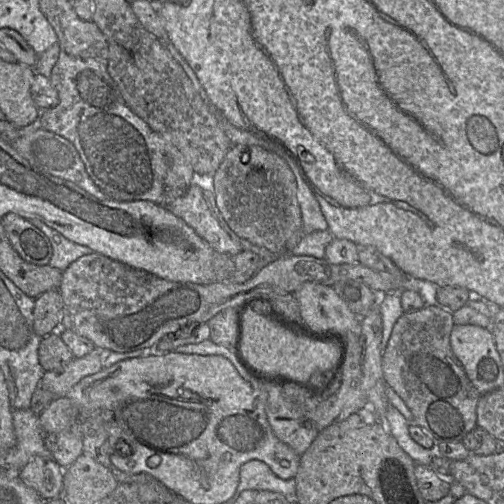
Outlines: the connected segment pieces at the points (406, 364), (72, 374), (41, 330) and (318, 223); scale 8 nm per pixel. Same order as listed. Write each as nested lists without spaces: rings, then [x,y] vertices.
[[[425,306],[420,310],[416,310],[413,312],[405,312],[403,313],[398,320],[395,322],[389,341],[386,345],[385,350],[382,355],[382,369],[384,373],[384,378],[386,384],[392,388],[397,395],[403,400],[406,406],[413,414],[413,423],[419,427],[421,427],[435,442],[435,451],[436,444],[441,442],[461,442],[464,436],[477,427],[477,403],[481,397],[481,394],[477,391],[477,389],[473,386],[469,378],[467,377],[462,365],[458,361],[457,357],[454,355],[451,343],[450,336],[452,329],[455,323],[453,320],[453,314],[444,309],[441,306]]]
[[[95,348],[82,358],[74,357],[61,369],[45,372],[40,388],[51,392],[56,397],[66,397],[66,394],[83,378],[96,374],[102,369],[100,351]]]
[[[58,289],[46,291],[35,299],[34,330],[42,338],[57,332],[62,313],[62,299]]]
[[[285,151],[285,155],[288,157],[286,161],[293,171],[297,182],[297,199],[302,214],[304,235],[310,234],[314,231],[327,230],[328,223],[321,211],[319,202],[313,195],[305,180],[302,178],[303,175],[300,173],[293,158],[289,156],[287,151]]]

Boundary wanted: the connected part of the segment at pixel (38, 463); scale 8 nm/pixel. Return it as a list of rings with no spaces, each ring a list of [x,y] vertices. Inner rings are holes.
[[[34,457],[19,472],[22,482],[33,488],[43,500],[59,497],[63,489],[63,468],[53,459]]]

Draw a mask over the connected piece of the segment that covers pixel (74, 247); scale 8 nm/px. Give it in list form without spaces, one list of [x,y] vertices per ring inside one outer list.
[[[35,220],[30,221],[32,221],[50,240],[52,245],[52,256],[48,265],[62,272],[78,258],[93,252],[88,246],[77,244],[65,238],[57,230],[49,230],[47,229],[49,228],[48,226],[41,225]]]

